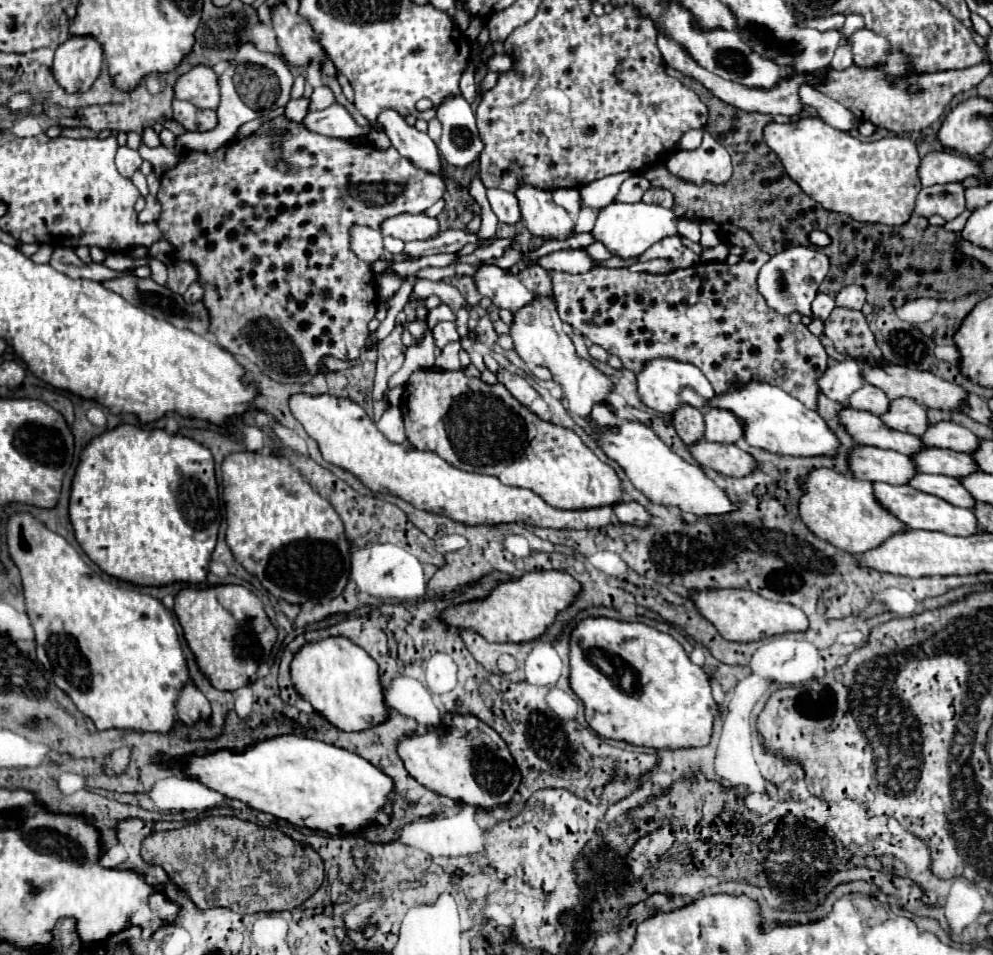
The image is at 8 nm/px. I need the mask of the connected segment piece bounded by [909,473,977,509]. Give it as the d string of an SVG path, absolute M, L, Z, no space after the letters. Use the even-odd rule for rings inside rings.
M919 473L909 481L911 487L923 491L923 493L931 493L937 495L941 499L945 499L947 503L955 505L955 507L967 507L973 509L975 507L975 499L973 495L969 495L969 491L961 485L959 479L955 477L947 477L947 475L927 475L927 473Z

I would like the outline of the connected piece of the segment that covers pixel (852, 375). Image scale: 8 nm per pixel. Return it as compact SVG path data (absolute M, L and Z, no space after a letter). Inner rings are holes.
M853 357L843 361L831 361L825 375L819 379L821 393L833 401L849 401L849 395L861 389L867 381L861 375L861 363Z

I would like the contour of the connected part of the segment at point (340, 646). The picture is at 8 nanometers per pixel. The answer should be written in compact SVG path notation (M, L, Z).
M345 637L303 645L291 663L291 679L297 693L341 731L365 731L365 727L373 727L373 723L381 723L389 715L377 661Z

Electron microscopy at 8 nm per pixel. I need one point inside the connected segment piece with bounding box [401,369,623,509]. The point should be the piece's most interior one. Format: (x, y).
(502, 438)

